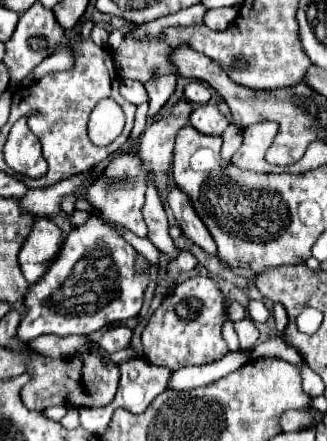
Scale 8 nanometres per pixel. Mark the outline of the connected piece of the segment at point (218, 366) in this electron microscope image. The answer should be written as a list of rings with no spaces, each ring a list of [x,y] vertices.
[[[236,351],[236,353],[228,353],[226,357],[222,357],[220,361],[208,363],[208,365],[198,365],[198,367],[184,367],[178,369],[172,379],[170,379],[170,389],[194,389],[200,385],[208,385],[224,375],[228,375],[234,369],[240,369],[240,365],[248,359],[248,353]]]

